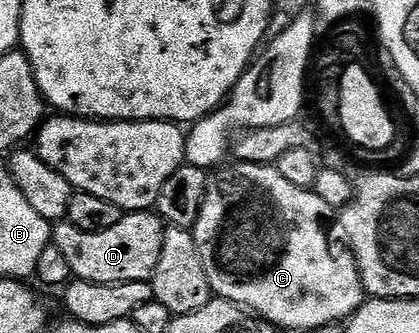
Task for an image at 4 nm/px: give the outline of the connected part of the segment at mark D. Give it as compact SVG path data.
M143 211L141 213L126 213L116 223L116 227L111 227L108 231L99 233L85 233L76 227L72 227L70 222L59 221L52 229L52 243L60 247L60 252L64 259L68 259L68 267L71 274L77 280L91 281L101 285L115 285L116 283L132 283L133 281L149 281L156 271L156 263L160 263L160 247L164 245L164 235L167 226L161 217L154 211Z

